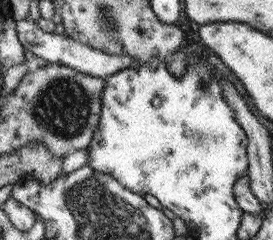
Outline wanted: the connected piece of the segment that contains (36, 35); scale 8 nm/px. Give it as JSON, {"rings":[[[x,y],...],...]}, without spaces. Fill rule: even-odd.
{"rings":[[[27,18],[16,21],[16,35],[17,40],[20,40],[21,46],[25,50],[29,50],[29,52],[42,58],[48,64],[62,64],[86,76],[105,79],[107,76],[119,72],[119,70],[125,70],[125,68],[129,67],[136,68],[138,66],[136,59],[128,56],[128,54],[115,56],[114,54],[105,54],[99,50],[93,50],[63,34],[41,31],[34,21]]]}

